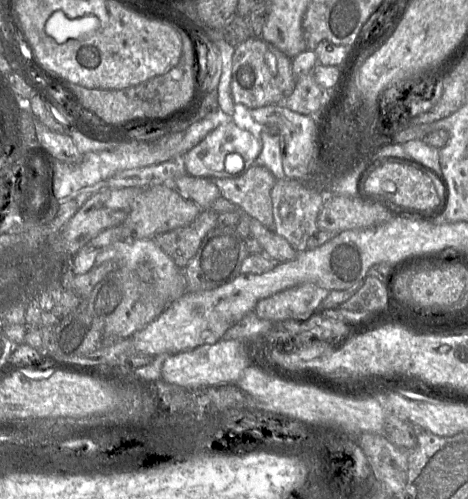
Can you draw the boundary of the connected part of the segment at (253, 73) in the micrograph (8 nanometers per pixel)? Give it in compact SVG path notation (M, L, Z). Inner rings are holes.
M250 37L235 46L232 57L231 95L235 104L247 108L282 103L292 92L295 76L291 59L261 37Z

